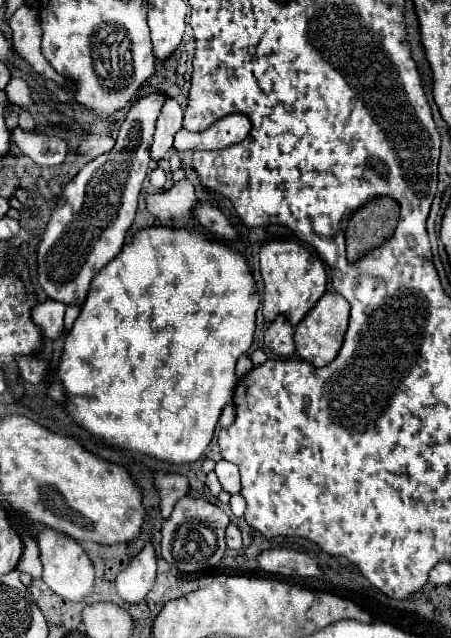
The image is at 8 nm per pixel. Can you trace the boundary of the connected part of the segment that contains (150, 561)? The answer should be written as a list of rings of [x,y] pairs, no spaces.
[[[148,539],[144,549],[130,561],[130,565],[124,569],[124,573],[116,579],[118,595],[126,601],[140,601],[148,595],[148,591],[156,583],[156,557],[154,557],[154,545]]]

